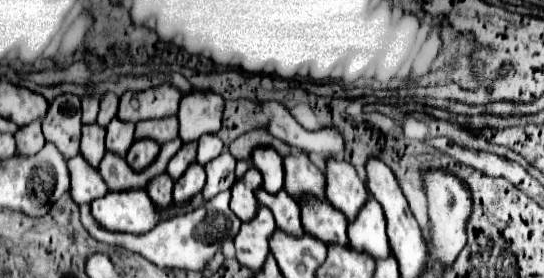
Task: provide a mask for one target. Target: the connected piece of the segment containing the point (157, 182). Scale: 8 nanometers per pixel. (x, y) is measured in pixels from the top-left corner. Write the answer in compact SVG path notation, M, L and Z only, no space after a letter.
M161 173L157 177L153 177L149 181L149 187L147 187L147 193L149 197L155 201L155 205L159 207L169 207L171 201L173 201L173 179L167 175L167 173Z

